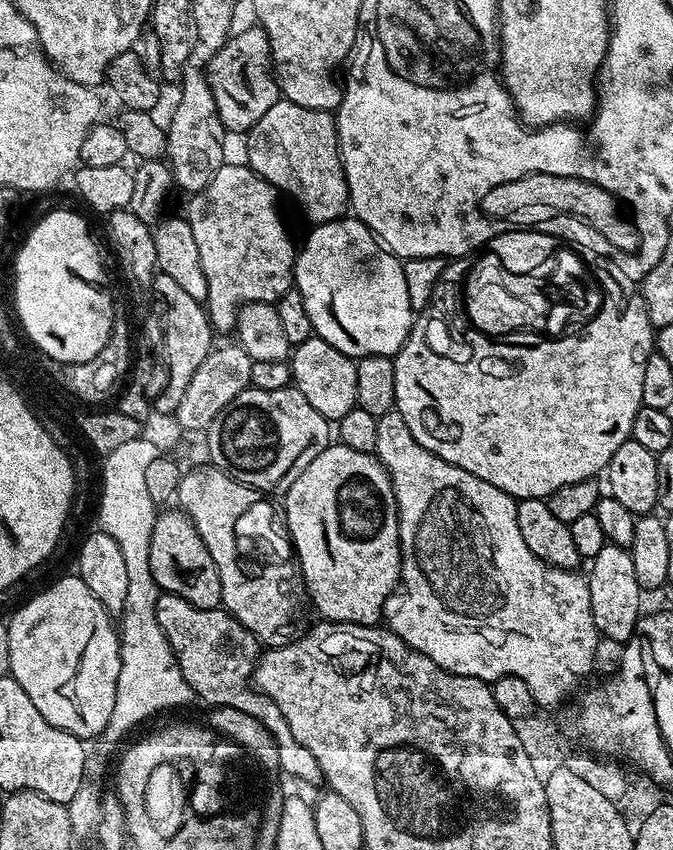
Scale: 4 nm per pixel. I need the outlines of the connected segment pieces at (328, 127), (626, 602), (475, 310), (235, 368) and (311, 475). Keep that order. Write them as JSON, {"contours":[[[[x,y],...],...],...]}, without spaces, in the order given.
{"contours":[[[[280,98],[274,106],[270,106],[270,110],[266,110],[266,114],[262,114],[262,118],[258,118],[254,127],[248,129],[246,139],[248,167],[272,185],[277,193],[284,195],[285,192],[304,211],[305,218],[312,220],[313,225],[341,219],[349,211],[348,179],[344,176],[344,164],[340,160],[340,134],[333,113],[310,110]]],[[[605,544],[602,551],[590,562],[592,568],[586,572],[590,590],[590,610],[594,614],[594,626],[601,637],[623,645],[636,633],[636,625],[642,615],[639,608],[641,588],[634,574],[634,562],[627,548],[616,544]]],[[[491,254],[480,255],[475,257],[462,284],[464,308],[472,323],[469,325],[489,338],[508,338],[511,332],[542,331],[548,324],[548,300],[540,293],[539,286],[534,282],[536,280],[504,270],[498,258]]],[[[238,344],[217,347],[207,356],[205,362],[194,372],[186,393],[182,396],[182,402],[176,408],[174,418],[178,420],[177,425],[183,430],[207,429],[232,404],[238,394],[251,387],[250,370],[253,360],[246,354],[244,348]]],[[[332,442],[326,450],[322,450],[322,454],[318,454],[318,458],[314,458],[314,462],[310,462],[310,466],[306,466],[306,470],[302,470],[302,474],[298,474],[298,478],[294,478],[294,482],[283,493],[283,496],[282,516],[283,519],[284,516],[288,519],[286,532],[292,541],[295,559],[300,559],[300,572],[304,575],[304,584],[308,587],[308,596],[312,599],[313,606],[328,619],[325,621],[339,622],[344,626],[360,626],[356,624],[372,624],[375,620],[379,621],[384,614],[386,598],[400,582],[400,515],[396,509],[396,495],[392,489],[392,479],[388,476],[388,471],[384,469],[384,465],[371,452],[350,450],[350,446]]]]}

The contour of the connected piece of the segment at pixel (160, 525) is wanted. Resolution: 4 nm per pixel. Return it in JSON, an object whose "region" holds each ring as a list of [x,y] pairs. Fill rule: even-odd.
{"region":[[[161,511],[150,534],[150,574],[161,592],[169,592],[195,608],[219,608],[222,604],[222,586],[218,566],[206,550],[206,542],[198,534],[192,519],[182,511]]]}

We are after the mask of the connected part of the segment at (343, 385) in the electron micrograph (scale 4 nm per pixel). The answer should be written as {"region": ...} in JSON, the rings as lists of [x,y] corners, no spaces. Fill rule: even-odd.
{"region":[[[314,334],[291,349],[290,363],[292,384],[300,391],[302,398],[306,398],[306,402],[310,402],[310,406],[314,406],[314,410],[318,410],[318,414],[322,414],[329,422],[339,422],[356,407],[358,374],[353,357],[342,354],[342,350],[334,350],[330,342]]]}

